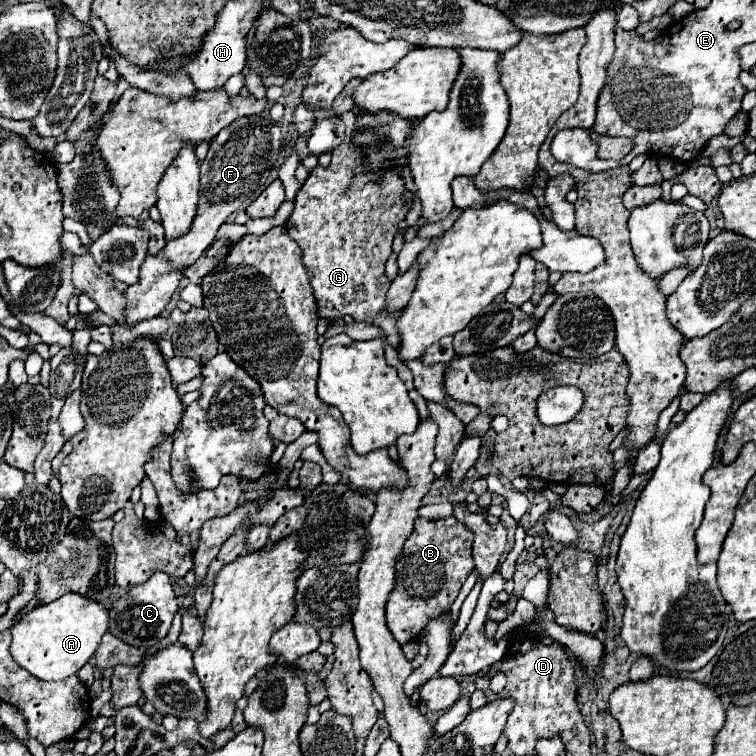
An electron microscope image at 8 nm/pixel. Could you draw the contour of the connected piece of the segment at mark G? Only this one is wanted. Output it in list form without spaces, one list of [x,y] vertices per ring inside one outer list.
[[[342,142],[338,148],[334,148],[332,162],[326,168],[316,166],[310,172],[308,180],[296,194],[294,212],[290,220],[286,222],[290,238],[304,252],[306,268],[314,272],[312,288],[318,302],[318,316],[324,320],[340,320],[346,314],[350,314],[358,322],[374,324],[382,328],[386,342],[394,350],[398,350],[396,322],[402,310],[392,312],[392,314],[386,312],[386,292],[388,292],[390,280],[386,278],[384,264],[392,254],[392,240],[398,234],[398,224],[406,218],[410,210],[410,204],[402,200],[402,192],[406,192],[406,186],[404,186],[404,178],[398,172],[374,174],[366,170],[362,166],[362,156],[356,144]]]

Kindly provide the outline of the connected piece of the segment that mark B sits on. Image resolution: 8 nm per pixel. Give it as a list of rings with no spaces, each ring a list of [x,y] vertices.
[[[454,516],[442,520],[416,518],[414,532],[404,544],[404,552],[396,566],[396,586],[386,606],[388,628],[400,644],[418,640],[426,624],[450,612],[464,580],[474,570],[472,560],[474,532],[458,522]]]

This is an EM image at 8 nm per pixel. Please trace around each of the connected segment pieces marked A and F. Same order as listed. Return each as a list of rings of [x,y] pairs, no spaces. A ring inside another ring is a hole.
[[[70,592],[50,604],[20,614],[10,632],[12,656],[24,670],[40,680],[64,680],[76,674],[94,656],[102,636],[108,632],[108,608]]]
[[[268,110],[258,116],[236,118],[230,126],[220,130],[220,134],[210,144],[206,160],[200,166],[202,188],[192,230],[176,240],[170,240],[158,256],[146,256],[146,262],[140,268],[140,282],[126,290],[126,322],[130,326],[142,320],[150,320],[164,310],[180,284],[184,266],[190,266],[202,256],[202,252],[214,242],[218,228],[228,220],[230,214],[240,210],[244,204],[250,204],[270,184],[272,170],[278,168],[280,152],[280,124],[270,120]]]

